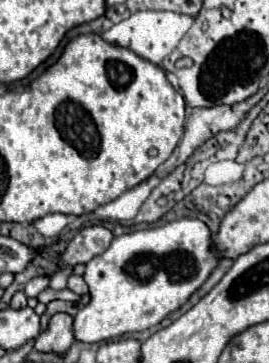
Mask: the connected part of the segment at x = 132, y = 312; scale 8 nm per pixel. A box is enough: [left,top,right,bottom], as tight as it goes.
[73,218,217,344]

